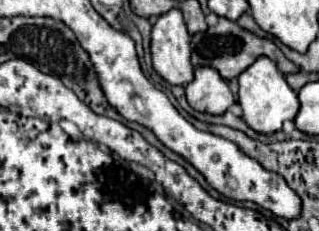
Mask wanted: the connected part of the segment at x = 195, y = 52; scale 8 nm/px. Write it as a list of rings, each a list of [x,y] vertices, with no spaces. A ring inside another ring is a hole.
[[[220,17],[220,21],[214,27],[208,27],[204,33],[196,33],[192,37],[192,65],[194,67],[202,67],[202,65],[214,67],[226,81],[238,77],[246,67],[250,67],[262,55],[270,57],[282,73],[298,73],[300,71],[298,65],[294,65],[290,59],[284,57],[284,53],[278,49],[276,43],[246,31],[236,21],[230,21],[224,17]]]

